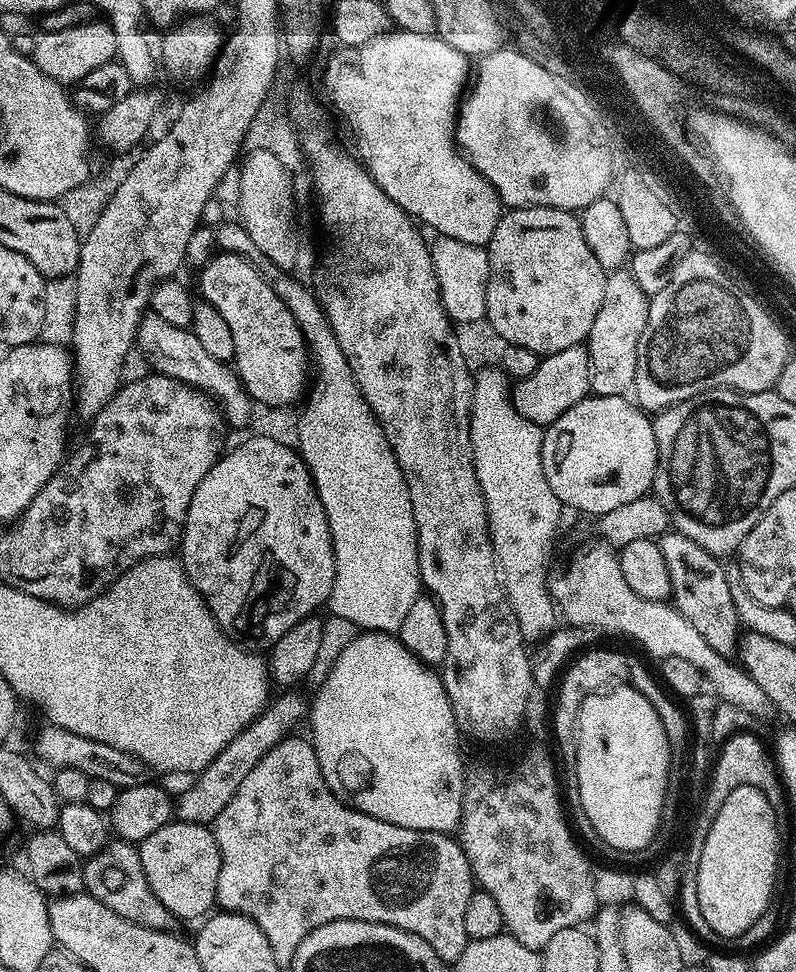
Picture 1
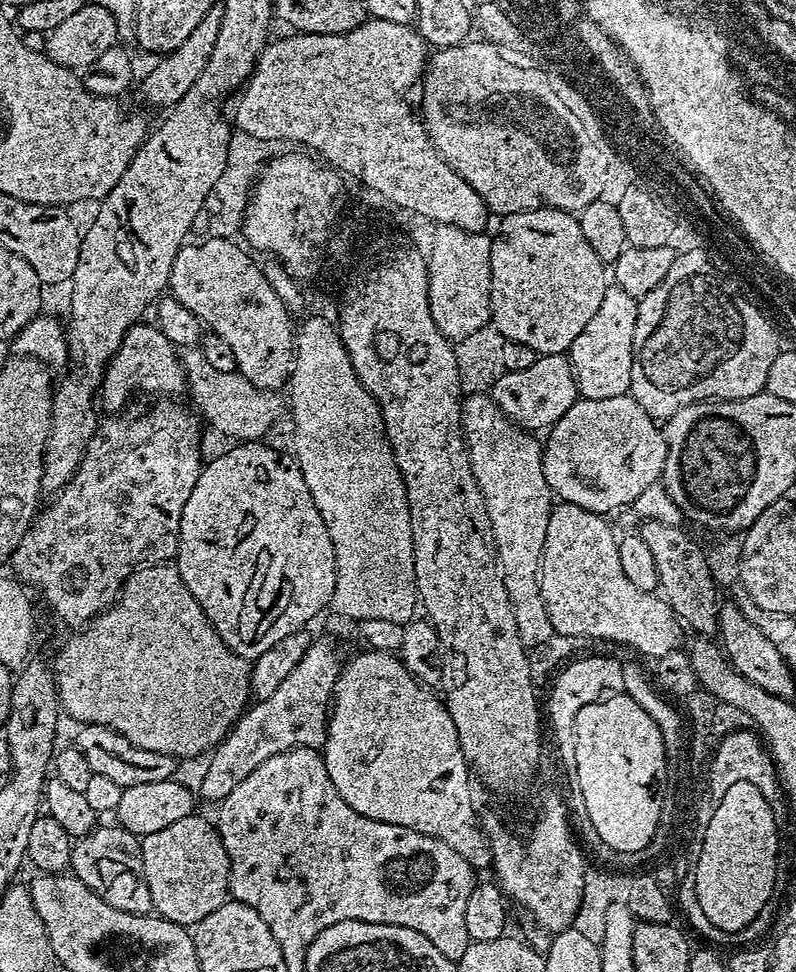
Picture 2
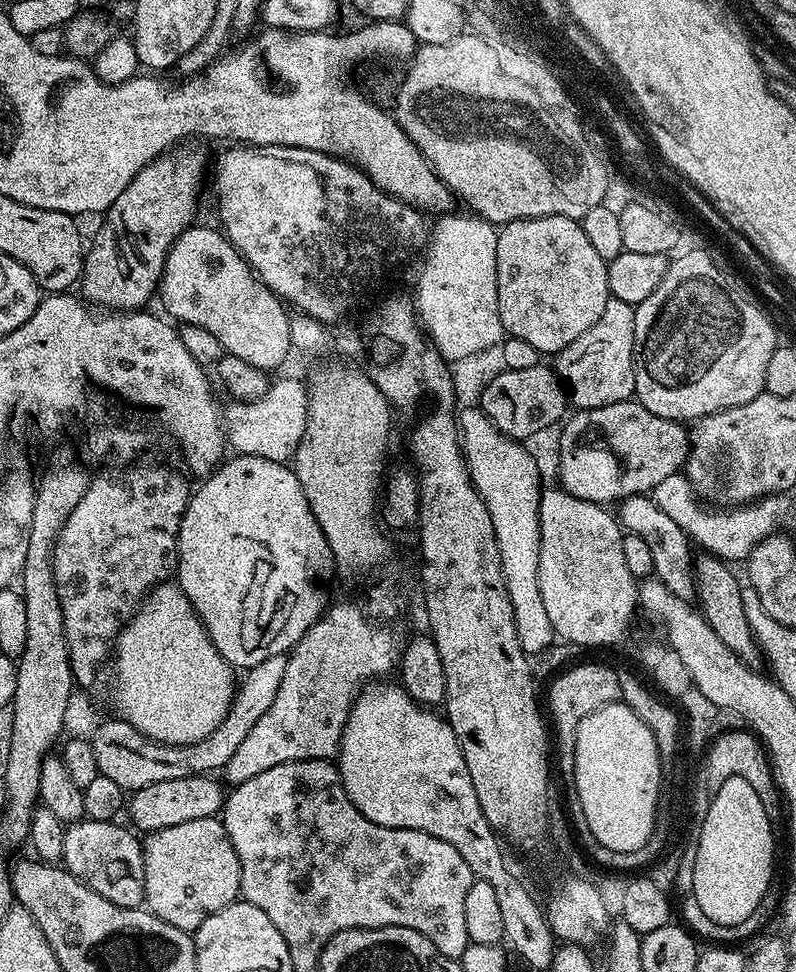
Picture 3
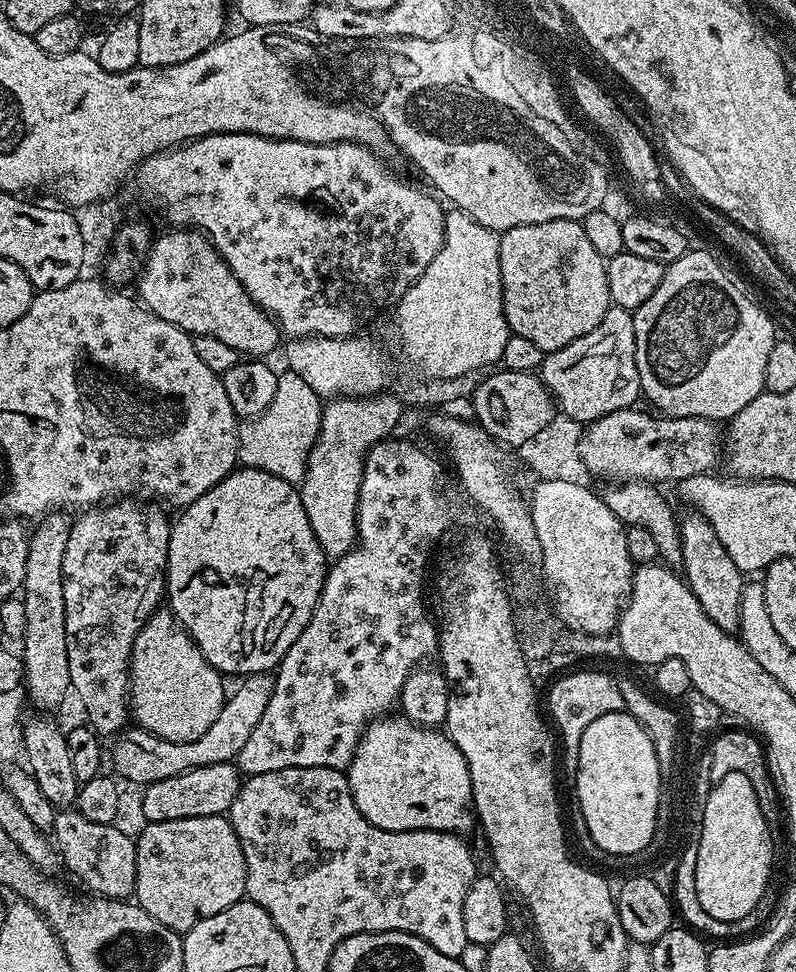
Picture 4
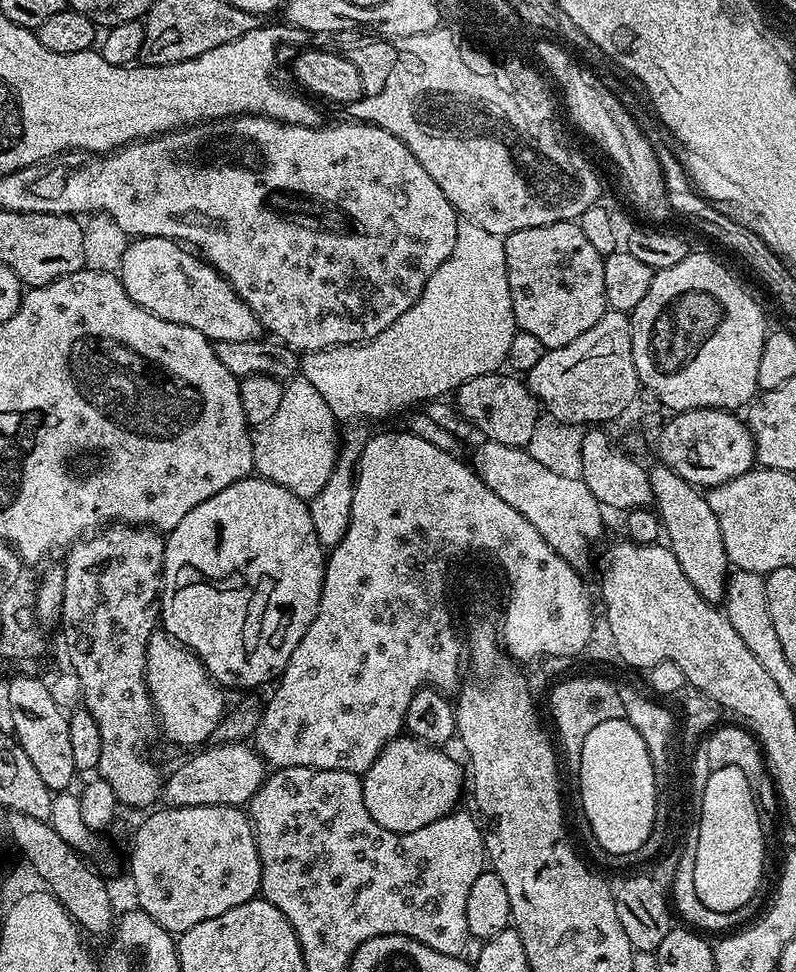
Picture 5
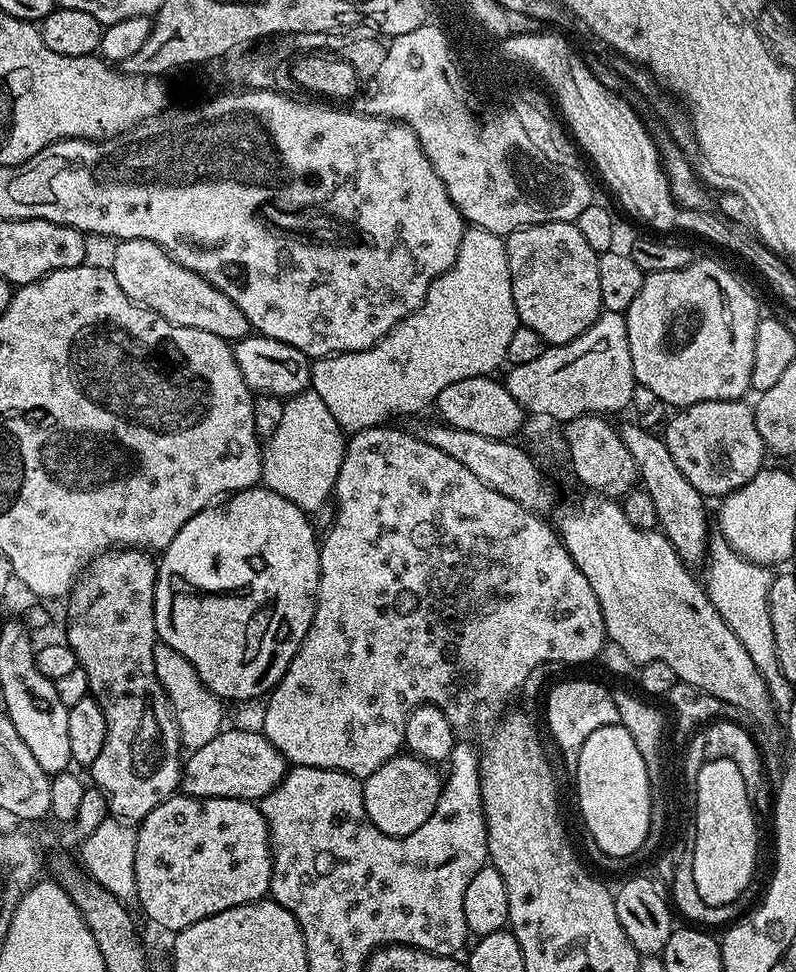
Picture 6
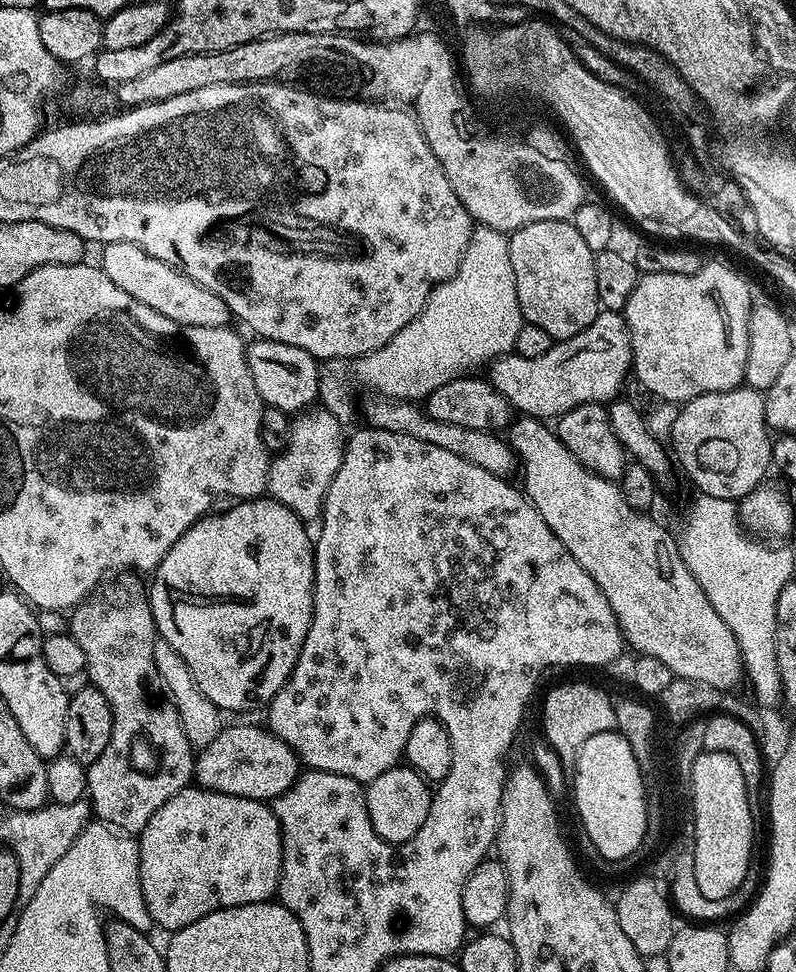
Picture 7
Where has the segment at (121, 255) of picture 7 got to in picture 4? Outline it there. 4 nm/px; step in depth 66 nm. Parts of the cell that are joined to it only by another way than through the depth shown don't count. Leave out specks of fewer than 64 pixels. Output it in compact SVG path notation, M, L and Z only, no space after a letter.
M199 230L168 231L172 232L153 241L142 264L138 285L144 307L193 337L213 336L245 357L270 355L282 340L276 321L244 292L207 235Z

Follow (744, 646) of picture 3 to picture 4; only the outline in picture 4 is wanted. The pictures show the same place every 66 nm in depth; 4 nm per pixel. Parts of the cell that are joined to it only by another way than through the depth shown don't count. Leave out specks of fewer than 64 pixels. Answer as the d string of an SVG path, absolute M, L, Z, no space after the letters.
M688 514L679 521L680 541L682 542L682 579L698 598L698 606L722 630L736 634L740 631L740 602L742 590L746 583L745 573L734 566L730 554L726 554L726 546L718 542L718 536L699 514Z

